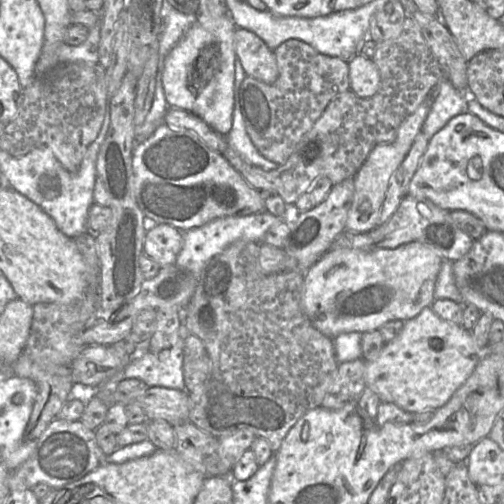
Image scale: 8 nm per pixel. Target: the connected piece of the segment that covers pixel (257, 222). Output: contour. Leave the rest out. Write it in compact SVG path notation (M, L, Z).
M286 204L284 217L275 216L268 211L245 216L226 216L214 219L200 227L195 227L183 232L183 247L180 250L176 266L190 272L197 280L202 273L206 263L215 255L221 253L226 247L238 240L263 243L267 230L283 221L290 221L289 205Z

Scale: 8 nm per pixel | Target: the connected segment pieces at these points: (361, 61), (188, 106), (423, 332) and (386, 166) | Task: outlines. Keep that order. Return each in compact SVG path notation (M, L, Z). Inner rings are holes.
M355 54L349 60L350 90L360 98L374 96L380 87L378 67L362 54Z
M229 12L219 18L209 19L203 24L197 21L166 56L162 74L164 95L169 107L183 109L197 115L213 130L225 137L233 123L236 28Z
M431 306L424 308L416 317L404 322L399 335L385 343L379 355L365 364L365 384L381 402L393 403L404 411L421 413L435 411L444 406L473 373L484 351L479 350L471 331L438 317Z
M430 95L417 110L408 116L399 126L395 140L389 144L375 146L366 161L354 176L354 196L348 212L347 232L366 233L378 226L380 210L392 175L408 154L415 137L422 131L423 123L430 111L433 97Z

